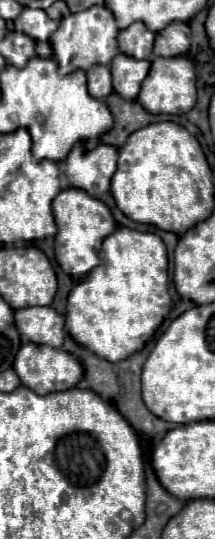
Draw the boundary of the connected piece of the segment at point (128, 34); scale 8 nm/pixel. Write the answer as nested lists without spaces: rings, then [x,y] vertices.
[[[134,22],[132,26],[120,30],[118,34],[120,50],[132,58],[150,58],[152,44],[154,44],[154,34],[142,22]]]

